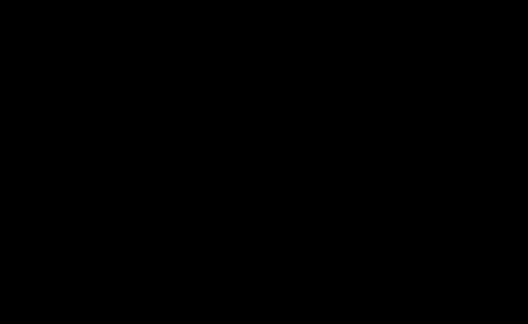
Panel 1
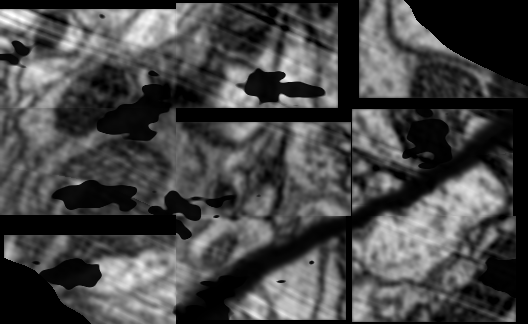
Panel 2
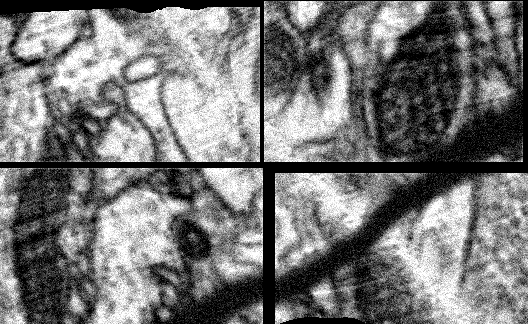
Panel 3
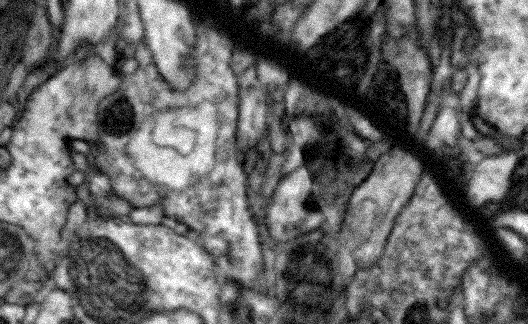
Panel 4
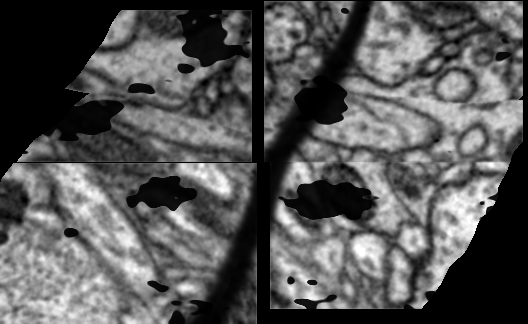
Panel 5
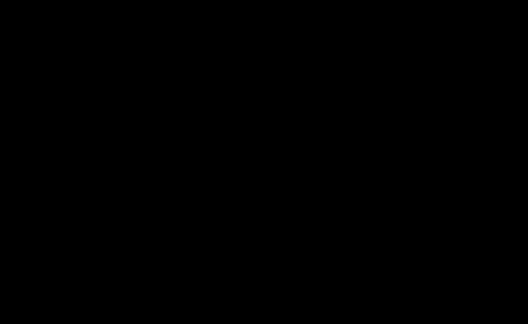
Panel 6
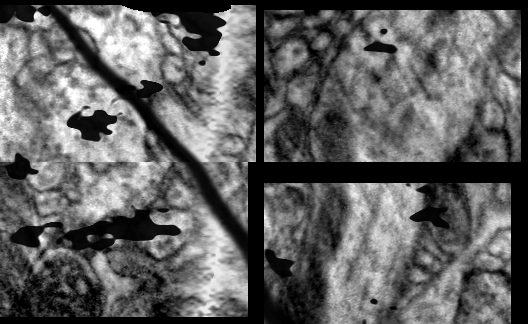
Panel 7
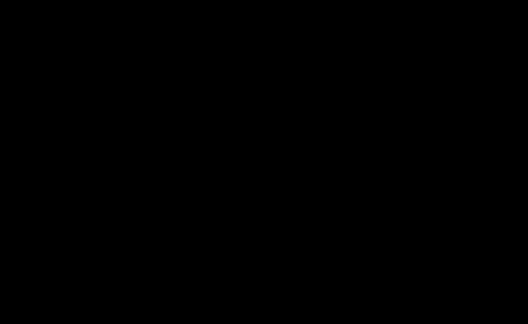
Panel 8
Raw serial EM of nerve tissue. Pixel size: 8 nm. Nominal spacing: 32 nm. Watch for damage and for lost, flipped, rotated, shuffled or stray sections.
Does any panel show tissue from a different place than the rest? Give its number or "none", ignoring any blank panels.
none

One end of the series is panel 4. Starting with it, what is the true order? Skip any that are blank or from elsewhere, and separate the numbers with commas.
4, 3, 2, 5, 7

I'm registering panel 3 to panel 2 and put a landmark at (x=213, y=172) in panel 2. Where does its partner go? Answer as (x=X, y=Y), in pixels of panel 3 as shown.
(x=368, y=194)

